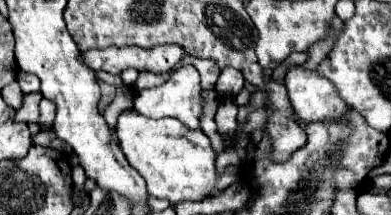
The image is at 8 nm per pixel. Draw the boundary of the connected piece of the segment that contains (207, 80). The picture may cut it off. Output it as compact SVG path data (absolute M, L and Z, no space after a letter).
M184 56L182 62L178 62L176 68L184 66L184 64L192 64L196 66L196 70L200 72L200 80L202 80L202 88L210 90L216 86L216 80L218 80L218 74L220 74L220 68L212 62L212 60L200 60L200 58L190 58L190 56Z

